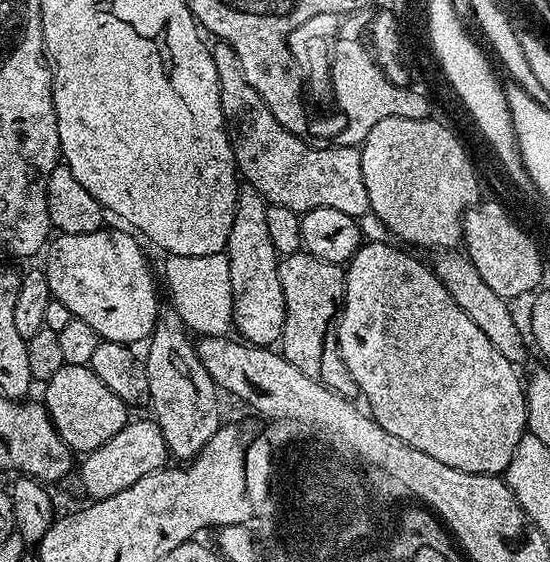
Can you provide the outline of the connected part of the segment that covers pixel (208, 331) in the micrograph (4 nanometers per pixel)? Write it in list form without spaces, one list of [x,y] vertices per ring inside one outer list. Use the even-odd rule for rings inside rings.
[[[226,254],[205,257],[167,255],[164,260],[163,275],[167,278],[167,291],[171,294],[170,306],[180,314],[188,332],[199,337],[227,335],[232,326],[233,289],[229,285],[229,261]]]

